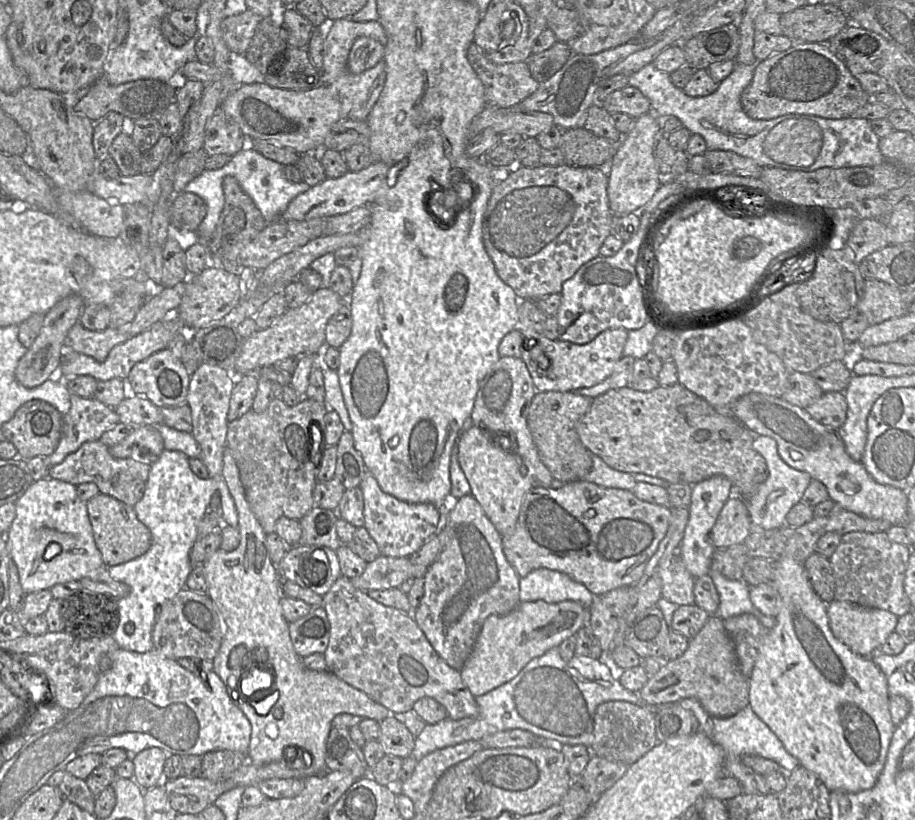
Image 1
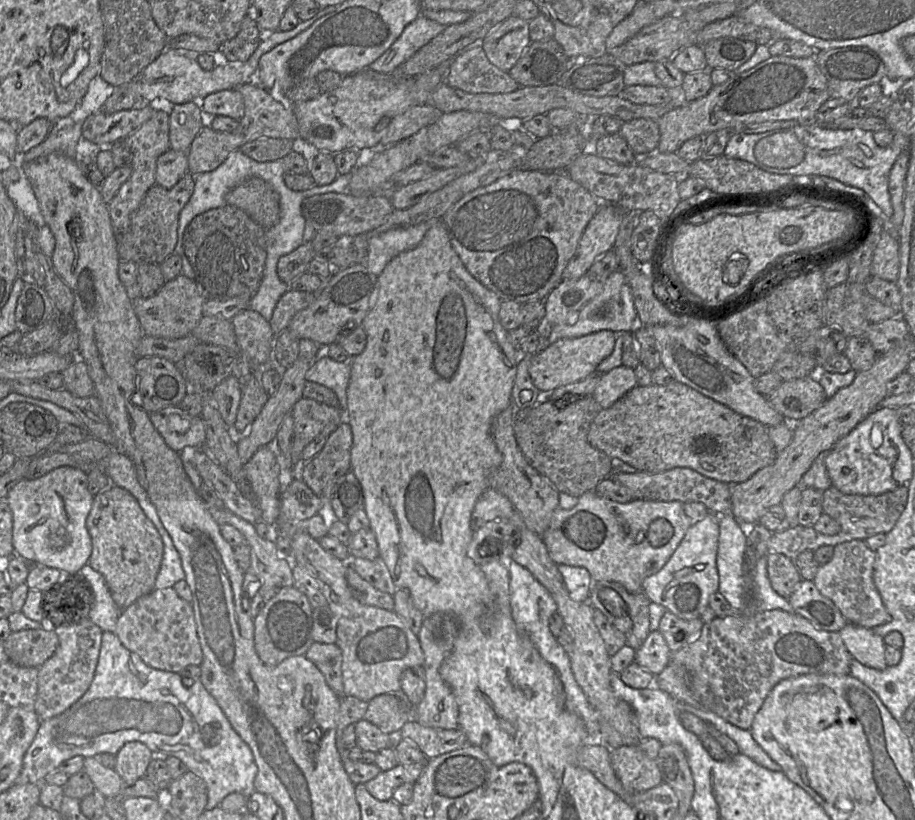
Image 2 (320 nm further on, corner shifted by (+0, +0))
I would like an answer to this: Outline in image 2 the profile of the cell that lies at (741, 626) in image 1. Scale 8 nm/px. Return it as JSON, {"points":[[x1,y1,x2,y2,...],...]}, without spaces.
{"points":[[771,609,756,613,732,611,704,623,699,637,671,655,671,662,684,667,690,688,704,709,708,709,731,724,749,730,756,713,772,688,780,681,804,674,850,674,853,657,838,632,814,627,797,613]]}

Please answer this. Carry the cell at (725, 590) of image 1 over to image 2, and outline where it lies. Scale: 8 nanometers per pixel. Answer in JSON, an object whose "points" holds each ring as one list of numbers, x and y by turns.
{"points":[[730,513,719,516,719,540,716,558,719,583,718,591,738,613,756,613,771,609,781,609,795,613,788,599,779,595,771,586,767,574,767,556,762,556,750,574,745,574,744,550,749,526,741,524]]}

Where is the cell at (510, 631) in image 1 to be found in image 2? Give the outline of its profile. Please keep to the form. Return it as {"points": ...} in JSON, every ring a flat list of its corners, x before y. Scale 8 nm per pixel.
{"points":[[708,512,701,520,693,521,667,563,643,581,642,592,651,602,662,605,680,618,700,617,710,597,718,591,718,540,719,515]]}

